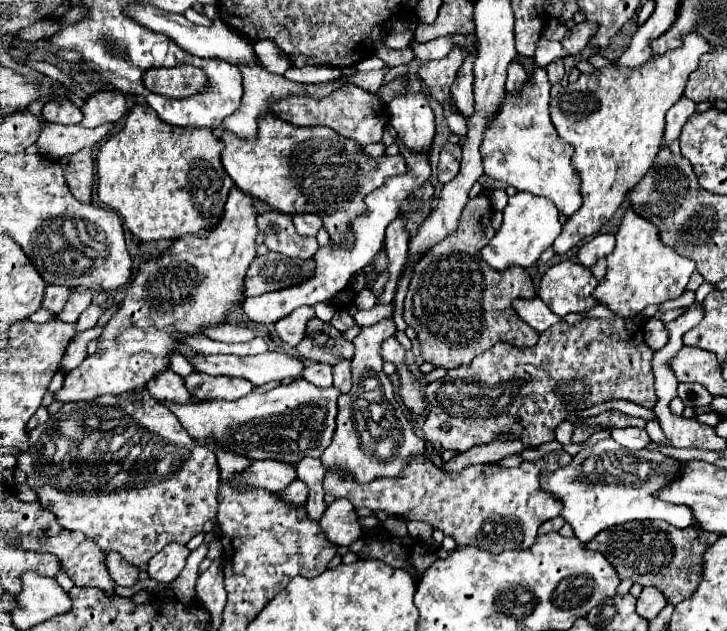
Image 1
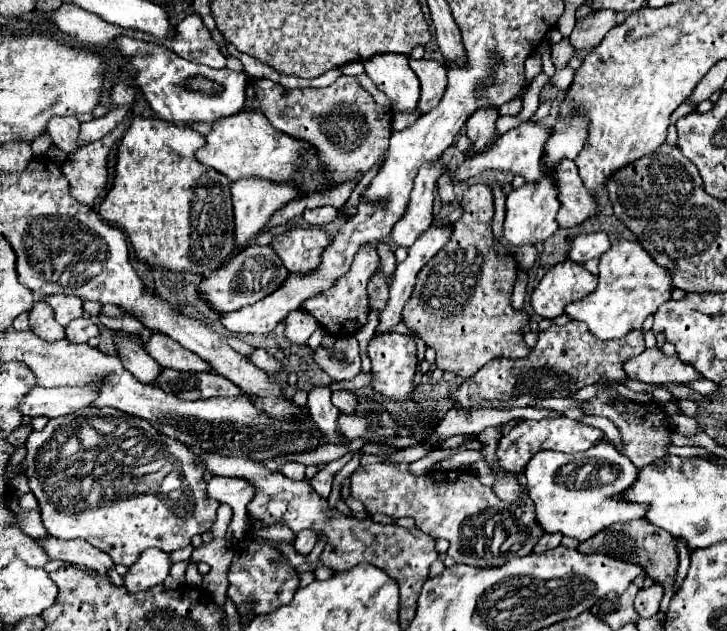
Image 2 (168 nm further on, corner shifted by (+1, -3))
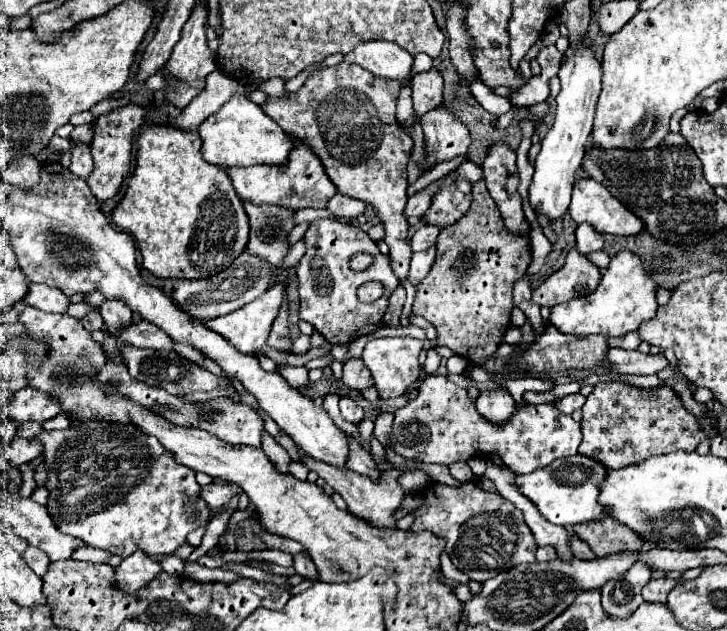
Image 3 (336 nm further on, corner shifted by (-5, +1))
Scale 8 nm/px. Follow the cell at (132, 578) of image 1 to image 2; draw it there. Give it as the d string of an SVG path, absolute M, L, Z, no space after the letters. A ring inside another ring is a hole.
M44 534L40 538L36 538L36 542L44 548L44 552L48 554L50 560L62 560L68 564L80 564L86 568L92 568L100 574L108 574L108 568L112 568L112 560L108 554L100 552L98 548L94 548L92 544L88 544L86 540L58 540L50 534Z

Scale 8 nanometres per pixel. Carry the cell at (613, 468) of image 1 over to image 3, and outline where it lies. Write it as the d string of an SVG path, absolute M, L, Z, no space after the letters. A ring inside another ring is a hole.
M576 454L568 458L558 458L550 466L538 468L530 474L520 474L516 478L516 484L522 490L522 494L526 494L526 498L530 498L538 506L540 514L548 522L568 528L584 522L596 522L610 514L610 508L598 504L600 486L606 480L606 474L608 468L602 462Z

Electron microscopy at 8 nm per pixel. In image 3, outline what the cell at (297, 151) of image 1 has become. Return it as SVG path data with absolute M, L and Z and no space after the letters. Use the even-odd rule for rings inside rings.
M232 96L216 114L208 116L200 128L202 136L202 158L208 164L218 164L222 168L232 166L252 166L268 164L282 166L288 162L290 152L296 148L292 136L288 136L272 118L268 118L258 104L248 100L248 96Z

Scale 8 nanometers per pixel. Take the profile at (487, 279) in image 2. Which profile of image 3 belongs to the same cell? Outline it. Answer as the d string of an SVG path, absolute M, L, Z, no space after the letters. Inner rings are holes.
M478 180L472 184L472 206L456 224L442 228L438 240L436 240L436 260L430 268L430 274L416 286L416 298L412 312L416 316L424 316L434 328L436 338L440 346L448 346L454 354L468 358L472 364L482 364L488 358L492 358L502 344L502 334L506 328L510 328L510 312L514 308L512 304L512 286L518 278L522 278L532 262L532 250L530 240L518 238L510 234L504 224L502 216L498 212L498 206L494 204L492 196L488 194L488 188L484 180Z

